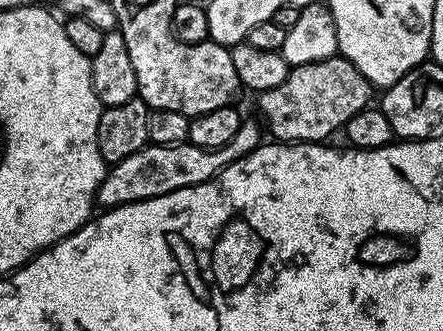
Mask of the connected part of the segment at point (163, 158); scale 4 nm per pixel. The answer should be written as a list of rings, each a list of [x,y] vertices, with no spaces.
[[[242,121],[239,132],[235,132],[235,140],[218,150],[204,150],[198,146],[182,144],[180,146],[154,146],[135,152],[135,156],[127,156],[127,160],[112,163],[105,171],[105,178],[97,190],[96,205],[101,208],[126,206],[128,202],[142,202],[145,198],[154,198],[175,192],[179,188],[198,186],[211,180],[224,166],[230,166],[237,158],[249,154],[262,145],[263,130],[256,121]]]

